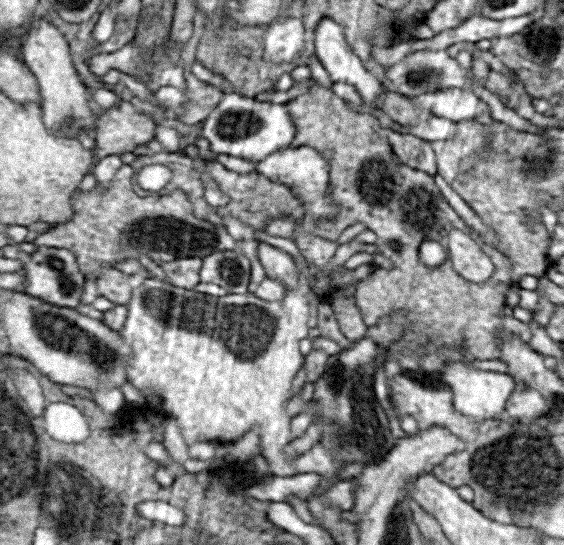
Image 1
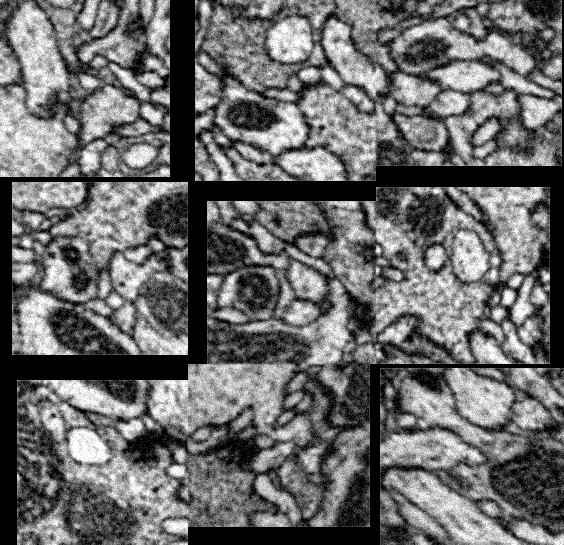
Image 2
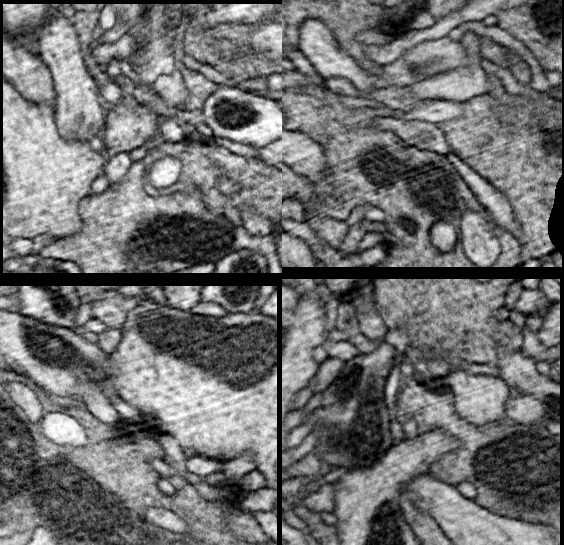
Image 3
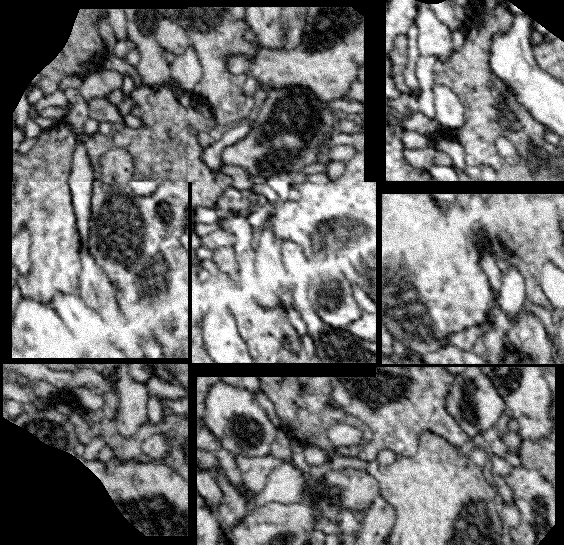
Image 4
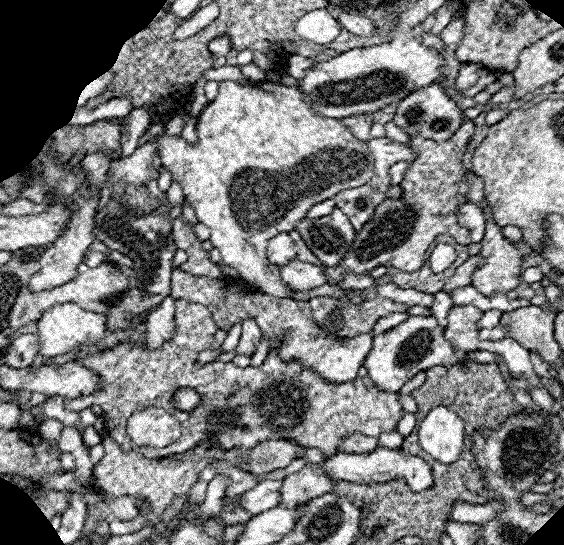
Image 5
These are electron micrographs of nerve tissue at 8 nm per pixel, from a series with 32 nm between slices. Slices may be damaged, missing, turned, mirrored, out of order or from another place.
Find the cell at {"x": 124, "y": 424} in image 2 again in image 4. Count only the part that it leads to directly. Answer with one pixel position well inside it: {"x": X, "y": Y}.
{"x": 513, "y": 295}

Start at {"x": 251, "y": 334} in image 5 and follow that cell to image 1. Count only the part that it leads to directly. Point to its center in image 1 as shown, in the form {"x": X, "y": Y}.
{"x": 345, "y": 251}

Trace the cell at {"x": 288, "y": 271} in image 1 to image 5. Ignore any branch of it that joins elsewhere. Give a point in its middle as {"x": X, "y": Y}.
{"x": 301, "y": 276}

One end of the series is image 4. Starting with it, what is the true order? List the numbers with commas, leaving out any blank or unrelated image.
4, 3, 1, 2, 5

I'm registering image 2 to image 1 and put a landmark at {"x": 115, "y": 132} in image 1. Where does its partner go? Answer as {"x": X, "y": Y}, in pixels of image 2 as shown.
{"x": 100, "y": 116}

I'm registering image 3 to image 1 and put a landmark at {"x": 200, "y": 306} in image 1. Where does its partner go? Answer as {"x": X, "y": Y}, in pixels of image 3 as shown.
{"x": 196, "y": 332}

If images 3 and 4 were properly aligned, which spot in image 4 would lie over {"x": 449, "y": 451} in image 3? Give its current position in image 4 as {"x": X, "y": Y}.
{"x": 229, "y": 50}

